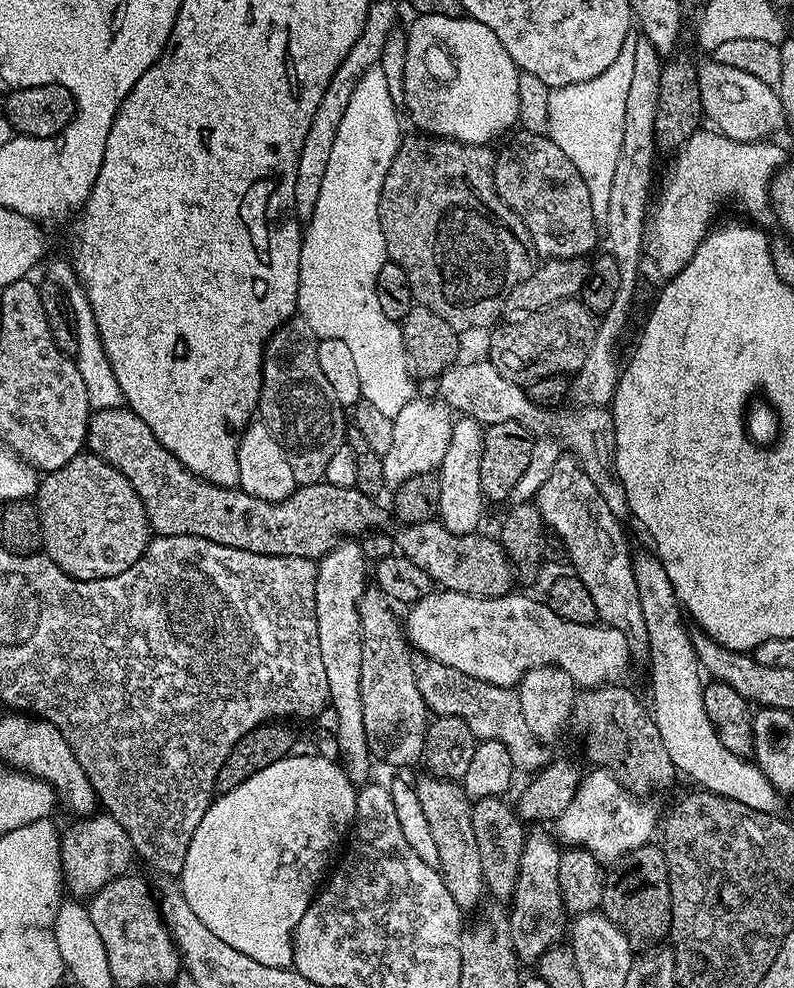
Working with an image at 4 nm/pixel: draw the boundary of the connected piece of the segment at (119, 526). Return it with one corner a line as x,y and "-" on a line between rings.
75,456
66,462
66,466
47,473
39,481
34,505
41,524
43,555
75,580
97,580
122,574
122,570
130,570
130,566
134,566
134,562
138,562
148,548
150,529
142,498
138,498
134,486
130,486
122,473
97,456

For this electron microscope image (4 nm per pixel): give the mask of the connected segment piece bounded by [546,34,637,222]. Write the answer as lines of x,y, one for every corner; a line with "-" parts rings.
629,34
626,42
622,42
622,50
618,58
602,74
590,78
586,82
578,82
570,86
553,88
549,91
550,118
548,119
547,136
564,151
566,158
578,166
578,174
584,176
588,184
592,209
597,221
604,222
607,218
607,207
610,199
610,189
613,183
614,170
617,169
618,152
622,146
623,122
625,121
626,96
630,89
630,80
634,69
634,48
637,37

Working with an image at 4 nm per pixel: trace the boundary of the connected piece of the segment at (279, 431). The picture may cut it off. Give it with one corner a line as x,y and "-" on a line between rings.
297,314
287,320
281,328
272,335
264,347
264,365
262,366
262,386
260,387
259,419
274,434
274,438
287,450
290,456
290,470
294,470
297,485
319,484
325,479
327,463
331,455
345,443
346,440
346,410
334,395
334,389
318,366
316,357
317,341
310,330
310,322

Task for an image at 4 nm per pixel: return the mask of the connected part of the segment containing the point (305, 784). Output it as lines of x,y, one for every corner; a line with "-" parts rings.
319,754
296,755
283,756
278,762
258,770
258,774
246,778
246,782
234,786
229,792
217,795
217,800
205,812
203,809
198,822
198,830
194,830
194,838
190,838
190,850
186,850
186,862
178,874
178,880
180,880
178,891
190,906
190,910
194,910
194,914
198,914
198,922
202,922
202,926
206,926
206,930
210,930
216,937
222,938
222,942
226,942
226,946
234,946
234,950
242,950
242,954
246,954
246,958
254,958
254,962
262,962
262,966
274,966
275,968
292,968
292,934
296,931
298,922
302,922
302,914
306,914
306,910
310,906
313,896
321,887
338,849
345,843
352,823
356,821
358,788
352,783
352,779
343,767
336,760

